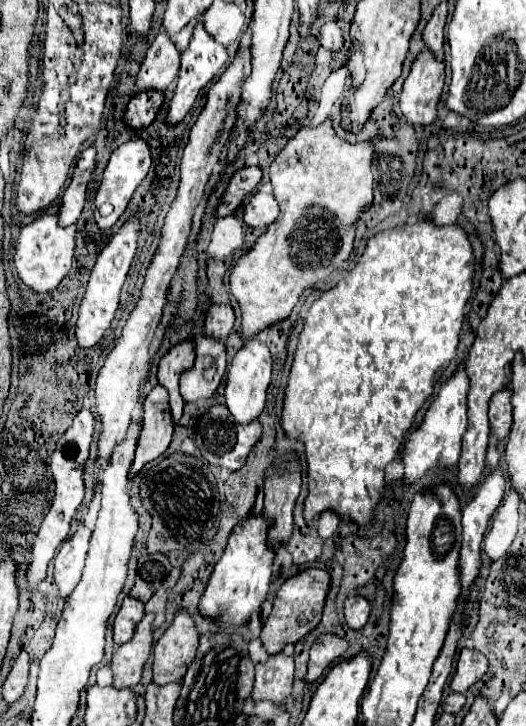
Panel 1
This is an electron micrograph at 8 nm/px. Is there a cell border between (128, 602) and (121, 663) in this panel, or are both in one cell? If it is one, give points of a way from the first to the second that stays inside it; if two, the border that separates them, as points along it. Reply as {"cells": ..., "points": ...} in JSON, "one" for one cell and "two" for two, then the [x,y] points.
{"cells":"two","points":[[116,647],[133,638],[135,627],[144,617],[144,614]]}

